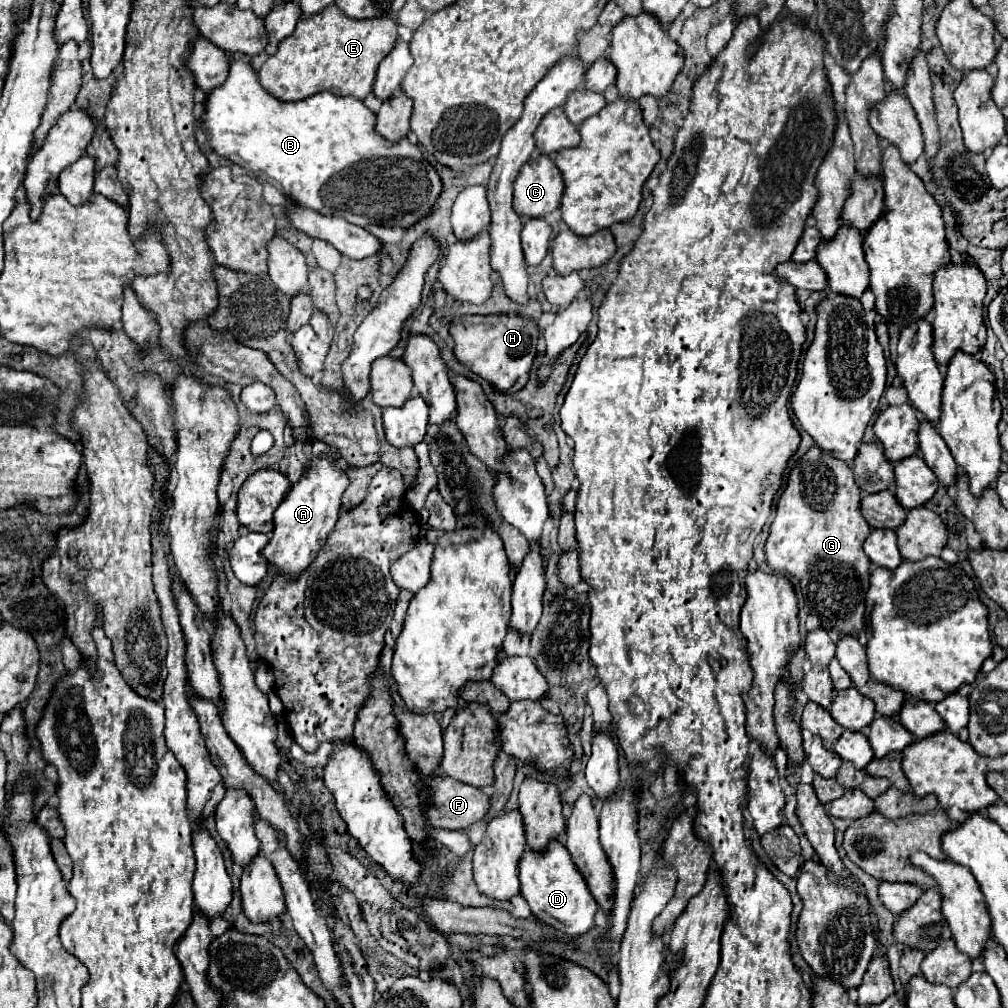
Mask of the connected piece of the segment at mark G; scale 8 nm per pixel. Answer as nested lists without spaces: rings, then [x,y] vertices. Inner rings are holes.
[[[811,447],[793,467],[787,487],[777,503],[777,515],[769,531],[769,539],[765,543],[767,565],[773,573],[783,573],[801,581],[801,591],[805,595],[807,605],[811,607],[811,615],[817,615],[821,621],[821,629],[835,631],[841,635],[859,635],[867,627],[865,619],[865,595],[869,589],[869,557],[863,551],[863,541],[871,533],[869,523],[863,519],[859,511],[861,489],[857,487],[851,467],[843,465],[843,461],[835,461],[829,453],[823,453],[819,447]]]

